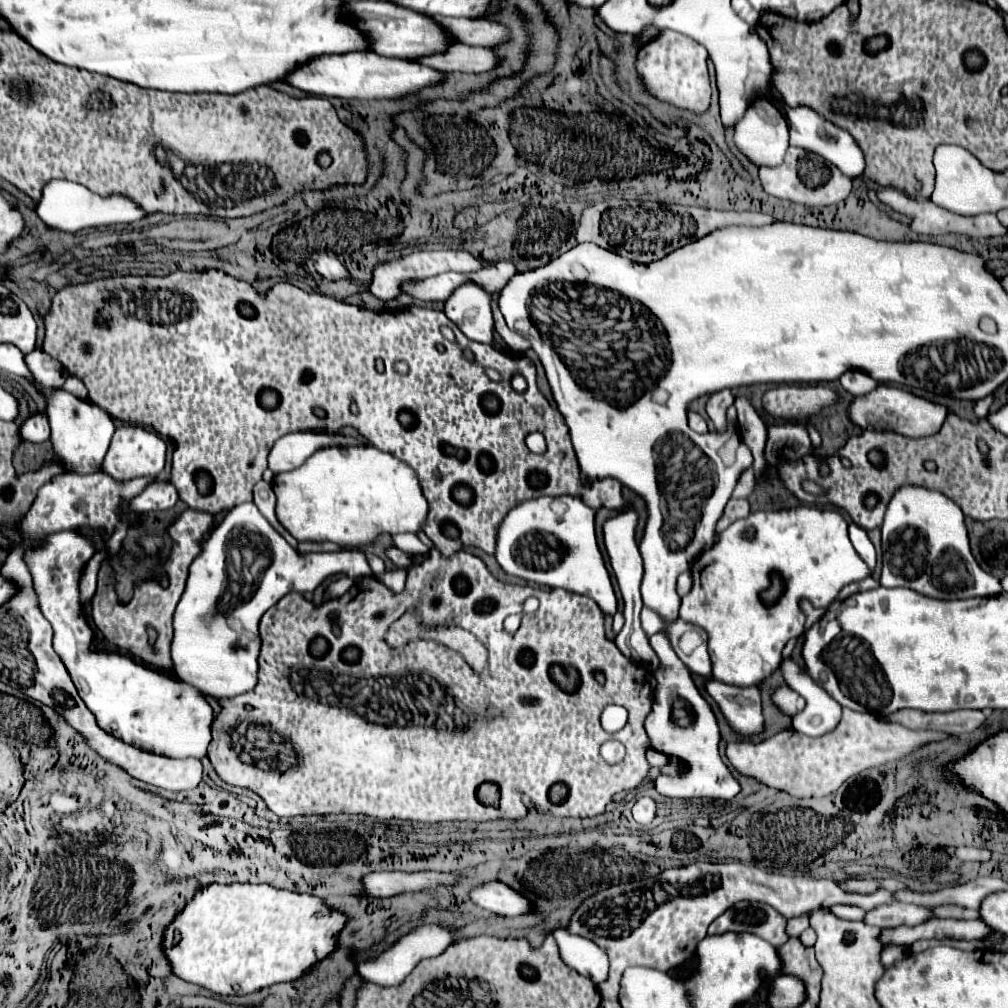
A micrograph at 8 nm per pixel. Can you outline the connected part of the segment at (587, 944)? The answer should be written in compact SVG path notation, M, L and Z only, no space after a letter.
M564 928L554 930L552 936L558 944L562 962L566 962L570 968L590 978L594 984L600 984L608 978L608 958L602 948L588 938L566 934Z

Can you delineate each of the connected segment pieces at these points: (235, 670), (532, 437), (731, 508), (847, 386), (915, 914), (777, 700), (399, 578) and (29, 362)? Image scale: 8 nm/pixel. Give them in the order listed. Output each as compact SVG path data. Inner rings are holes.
M240 504L232 508L224 520L214 528L210 538L204 542L202 554L192 562L186 590L178 608L174 612L174 640L172 640L172 660L176 676L198 688L206 696L232 698L244 692L250 692L258 682L258 622L270 606L274 606L284 594L294 592L314 592L316 586L332 576L346 574L350 578L370 576L370 566L364 552L324 552L324 554L298 554L250 504Z
M539 432L529 434L525 439L526 445L534 454L542 454L546 451L547 445L544 436Z
M730 498L730 502L726 504L726 510L724 510L724 516L718 520L718 526L716 526L716 532L722 532L724 528L728 528L734 520L740 520L740 518L746 518L750 514L750 504L748 500L740 498Z
M850 370L850 372L842 374L840 376L840 384L852 396L862 396L862 394L866 394L866 392L870 392L870 390L874 390L878 386L878 382L874 382L868 374L856 372L856 370L854 372Z
M892 902L892 904L882 904L866 912L864 924L878 926L878 928L890 928L890 926L916 926L918 922L930 920L932 910L924 906L910 906L904 902Z
M788 686L778 688L778 690L774 692L772 700L774 700L774 704L776 704L786 716L800 712L806 705L804 698L802 698L800 694L796 694L794 690L790 690Z
M392 570L392 572L384 572L380 576L380 582L386 584L392 592L400 592L404 588L406 582L406 570Z
M40 348L26 354L24 360L26 360L26 366L28 366L34 382L40 384L42 388L62 388L64 380L68 378L62 364L56 362L46 352L42 352Z

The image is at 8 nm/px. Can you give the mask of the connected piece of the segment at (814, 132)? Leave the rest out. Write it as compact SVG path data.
M782 108L782 114L786 118L788 124L788 132L790 132L790 146L796 148L804 148L808 152L820 154L824 160L828 160L830 164L834 164L842 174L846 174L848 178L858 178L864 172L864 158L862 158L862 150L860 146L854 142L854 138L850 138L850 134L846 134L846 130L838 130L838 126L834 126L832 122L826 122L822 116L818 116L814 110L810 108Z

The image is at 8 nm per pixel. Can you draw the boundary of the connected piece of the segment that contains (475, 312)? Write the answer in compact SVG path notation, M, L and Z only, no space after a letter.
M476 284L460 286L446 302L444 314L470 338L476 342L492 344L494 320L490 308L490 294L486 294Z

